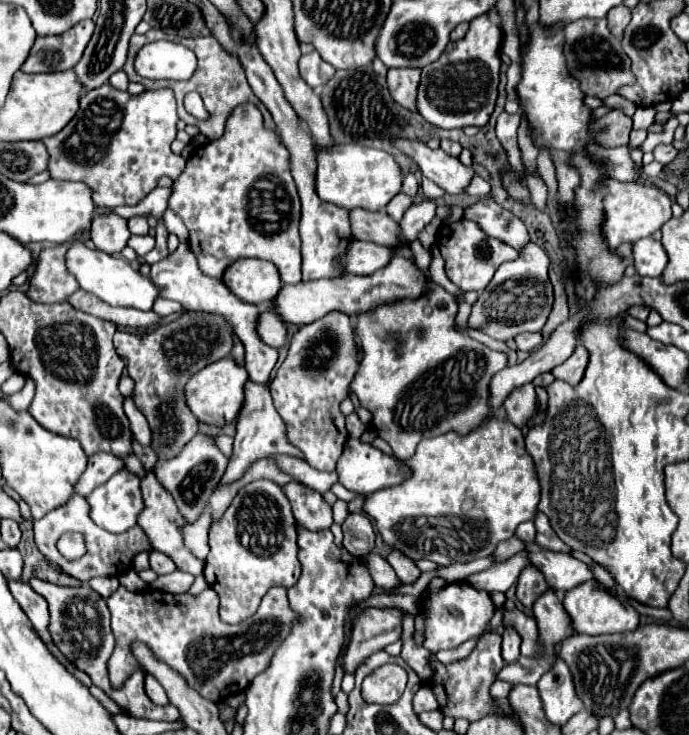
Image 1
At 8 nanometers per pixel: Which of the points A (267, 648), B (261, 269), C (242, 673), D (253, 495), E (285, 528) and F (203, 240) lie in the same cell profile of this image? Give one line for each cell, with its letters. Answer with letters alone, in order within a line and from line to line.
A C
B
D E
F

